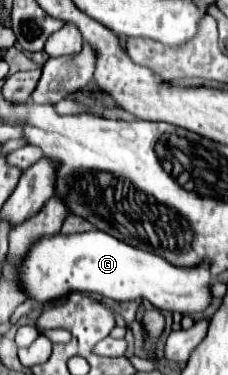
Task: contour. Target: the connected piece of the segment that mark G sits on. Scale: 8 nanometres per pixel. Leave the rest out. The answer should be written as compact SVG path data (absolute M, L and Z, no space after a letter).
M92 230L92 232L82 232L82 234L56 234L56 236L46 236L36 240L30 250L24 254L20 264L16 266L18 272L18 284L20 290L28 300L38 300L38 302L54 302L58 298L64 298L72 292L88 292L88 294L102 294L112 300L124 302L124 300L134 300L134 298L148 298L154 308L158 310L174 310L180 314L192 314L192 312L204 312L206 306L210 304L210 272L208 266L200 268L176 268L168 264L162 256L144 252L138 248L132 248L110 234L102 230Z

